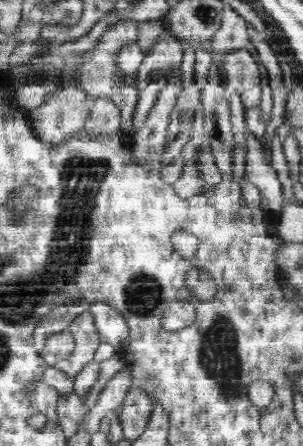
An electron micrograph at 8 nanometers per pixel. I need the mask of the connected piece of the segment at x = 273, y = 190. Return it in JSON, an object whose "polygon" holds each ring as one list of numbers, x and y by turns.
{"polygon":[[248,135,247,153,236,146,233,166,233,181,249,180,252,187,260,190,263,209,278,211,284,199,283,186,277,170,264,158,261,141]]}

